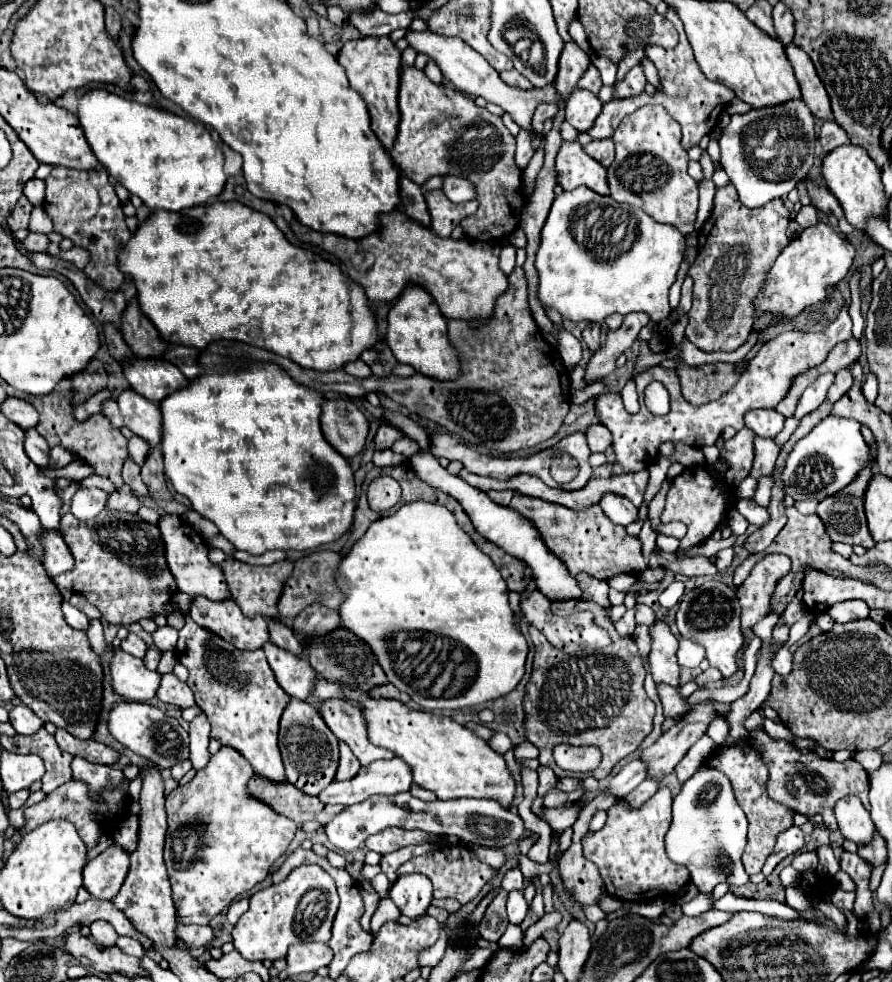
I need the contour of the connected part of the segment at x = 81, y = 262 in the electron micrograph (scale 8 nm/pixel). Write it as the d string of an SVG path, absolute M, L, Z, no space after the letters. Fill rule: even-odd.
M73 247L73 249L69 249L69 251L61 251L59 257L75 263L79 269L83 269L83 267L91 261L91 253L89 253L87 249L83 249L83 247Z

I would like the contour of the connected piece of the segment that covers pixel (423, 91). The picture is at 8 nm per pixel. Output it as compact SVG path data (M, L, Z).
M417 67L401 69L399 111L401 111L401 121L397 129L397 139L389 153L393 161L399 165L399 169L409 179L413 179L417 185L423 185L433 175L467 177L477 189L479 209L475 215L469 215L467 219L463 219L465 235L481 243L505 241L519 225L521 211L527 203L527 195L521 193L523 191L523 171L515 163L515 137L503 125L501 117L489 113L485 107L477 107L473 97L463 95L457 89L449 89L445 85L437 85L429 81L429 77Z

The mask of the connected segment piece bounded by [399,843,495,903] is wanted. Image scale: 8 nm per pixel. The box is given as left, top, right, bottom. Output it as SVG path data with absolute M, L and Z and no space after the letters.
M457 843L457 845L441 845L431 855L413 857L411 861L407 861L407 863L403 863L399 867L399 875L403 875L403 873L423 873L423 875L427 875L431 879L431 883L433 883L433 897L435 899L453 897L459 903L467 903L495 875L495 869L481 863L463 843Z

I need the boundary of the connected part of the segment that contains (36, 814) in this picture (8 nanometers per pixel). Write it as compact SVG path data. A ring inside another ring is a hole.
M71 779L71 781L63 783L59 789L55 789L53 793L49 793L43 801L39 801L31 807L25 807L25 825L19 829L19 833L25 835L25 833L33 831L35 827L39 827L39 825L43 825L51 819L67 819L75 825L75 829L77 829L79 837L83 839L85 847L93 849L93 847L97 847L101 833L117 827L117 823L129 811L129 803L131 803L131 799L129 799L129 779L123 779L119 785L103 789L95 795L89 795L89 787L83 781ZM97 815L101 815L101 819L97 819Z

